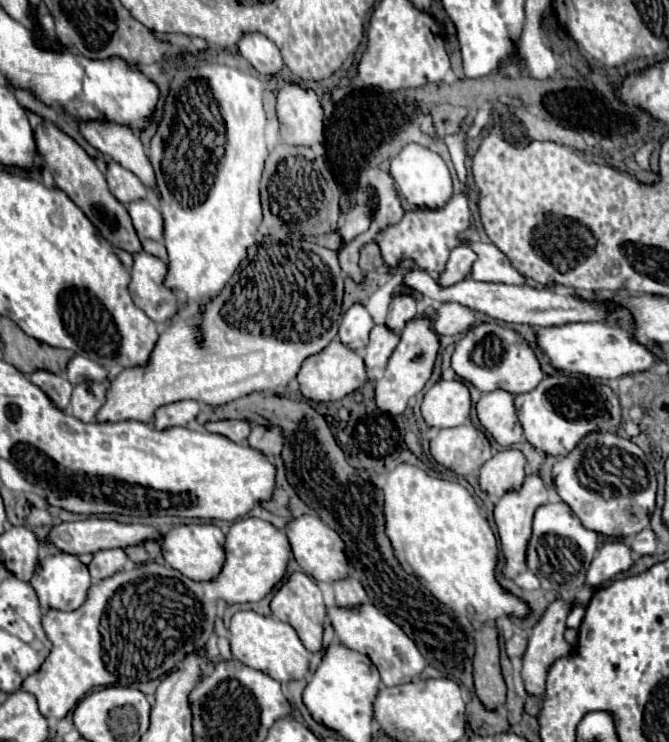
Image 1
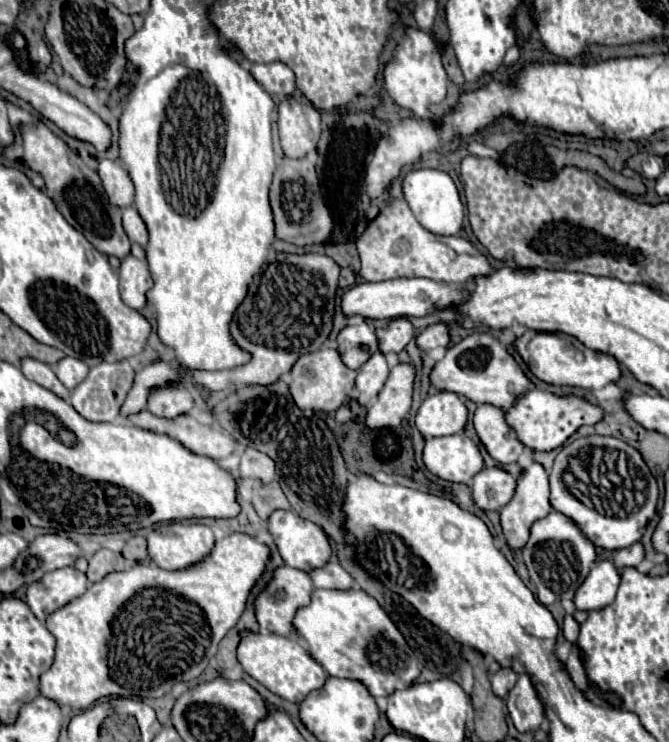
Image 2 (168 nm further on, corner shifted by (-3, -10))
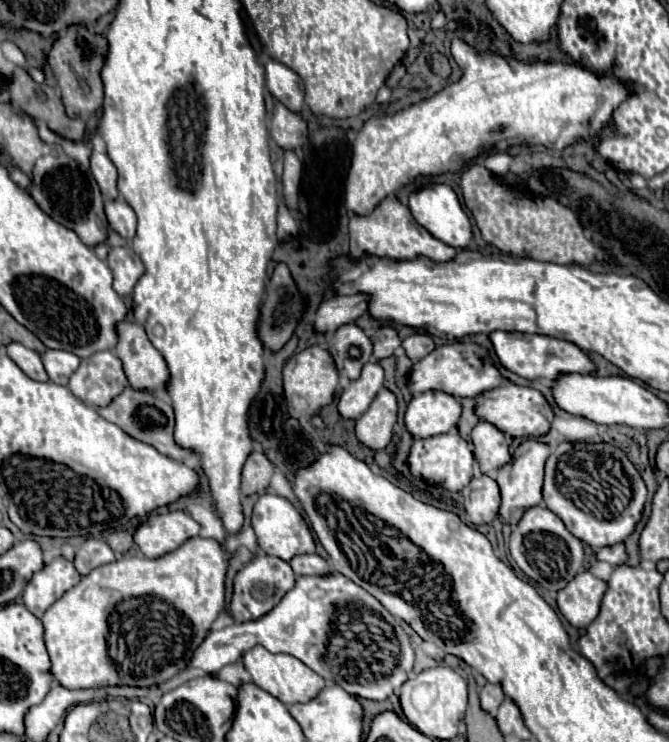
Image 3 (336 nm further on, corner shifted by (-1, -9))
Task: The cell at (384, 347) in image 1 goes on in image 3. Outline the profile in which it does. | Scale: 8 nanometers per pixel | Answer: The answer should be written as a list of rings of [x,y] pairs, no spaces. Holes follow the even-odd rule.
[[[366,363],[358,379],[342,391],[338,401],[338,411],[346,419],[358,419],[372,403],[376,393],[382,389],[384,369],[378,363]]]

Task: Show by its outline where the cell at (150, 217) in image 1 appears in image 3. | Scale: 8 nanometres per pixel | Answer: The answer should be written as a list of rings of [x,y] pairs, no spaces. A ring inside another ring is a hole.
[[[122,199],[106,201],[104,209],[106,209],[106,217],[108,217],[110,227],[130,243],[136,233],[134,209],[130,209],[130,205],[126,205],[126,201],[122,201]]]

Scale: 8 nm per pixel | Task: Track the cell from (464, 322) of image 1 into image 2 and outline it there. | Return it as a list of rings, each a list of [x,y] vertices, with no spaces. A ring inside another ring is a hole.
[[[432,324],[416,336],[416,346],[420,352],[430,352],[436,346],[448,346],[448,342],[450,342],[450,336],[448,336],[446,324]]]

